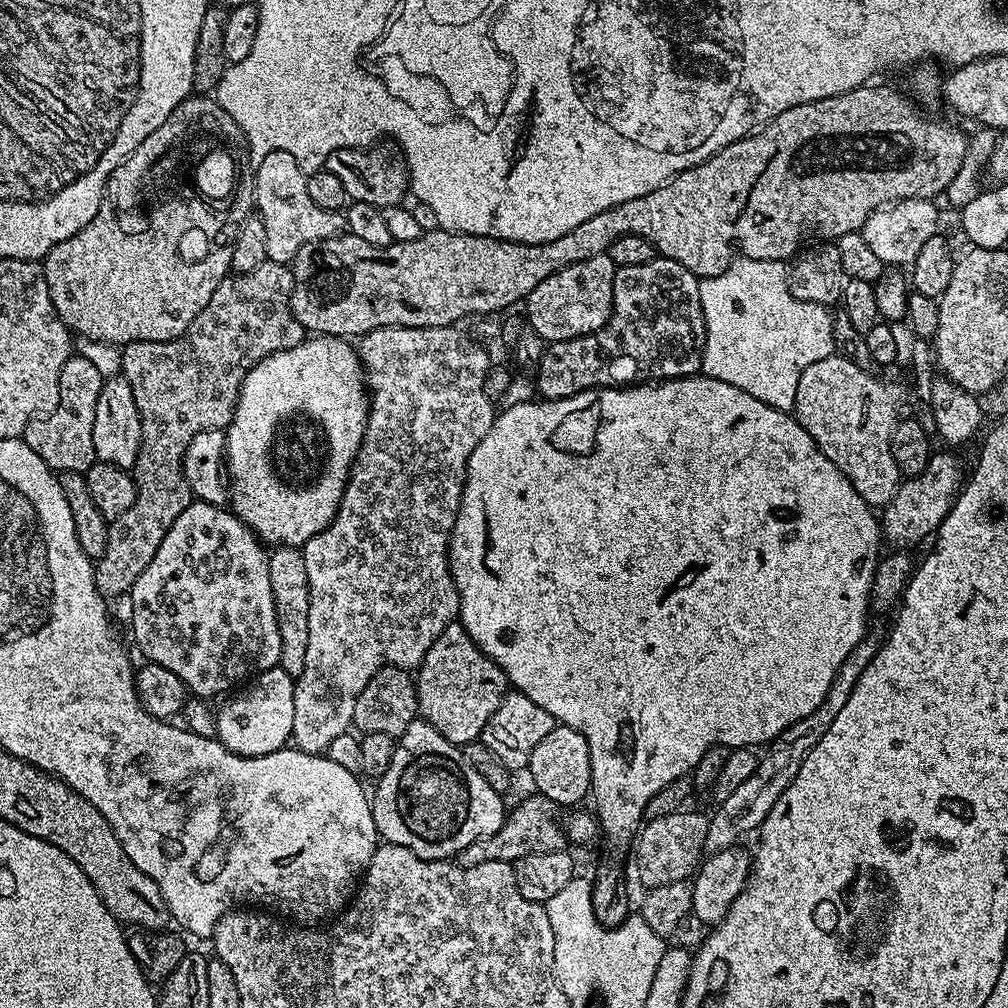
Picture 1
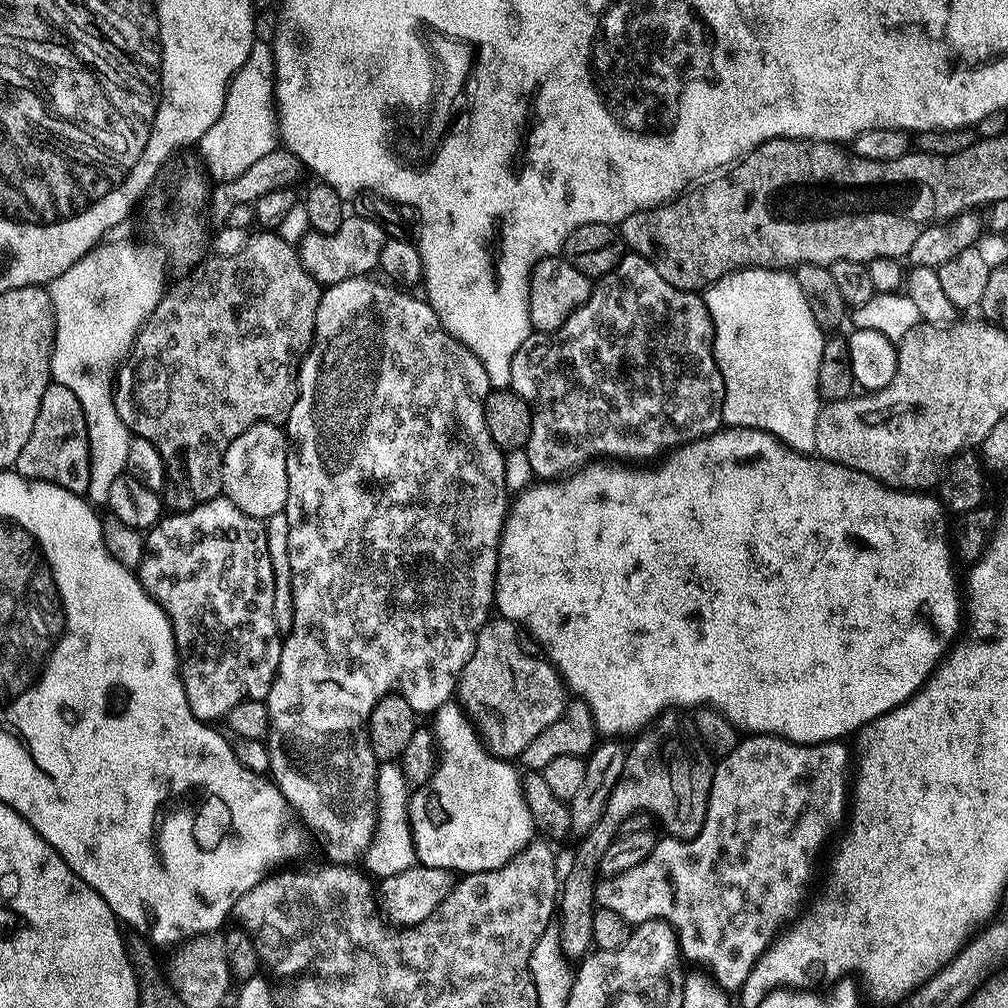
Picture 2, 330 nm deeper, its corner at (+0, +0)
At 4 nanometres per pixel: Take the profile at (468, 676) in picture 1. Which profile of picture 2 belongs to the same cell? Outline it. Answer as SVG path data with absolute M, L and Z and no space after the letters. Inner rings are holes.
M503 618L489 619L476 636L476 645L462 670L458 685L459 703L468 713L468 719L476 725L485 748L493 756L509 762L519 758L522 750L526 750L526 746L530 746L530 742L534 742L534 738L538 738L542 730L558 722L570 699L570 693L564 681L561 680L555 664L543 655L531 656L520 641L519 631L521 632L521 629L513 621Z

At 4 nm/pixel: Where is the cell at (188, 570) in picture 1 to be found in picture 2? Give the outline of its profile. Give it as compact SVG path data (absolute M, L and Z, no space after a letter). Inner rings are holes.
M227 498L208 500L204 504L196 504L187 510L176 510L168 515L160 519L154 527L147 529L146 551L144 561L138 569L138 579L143 588L148 591L149 596L168 615L168 621L172 623L172 633L176 636L176 655L180 657L180 677L188 695L190 710L205 722L223 721L228 713L234 710L234 706L238 706L238 702L243 700L267 701L268 691L272 689L278 670L282 636L274 622L274 569L270 566L270 550L266 542L268 529L265 521L242 514L242 510L238 510L238 506L231 504Z

